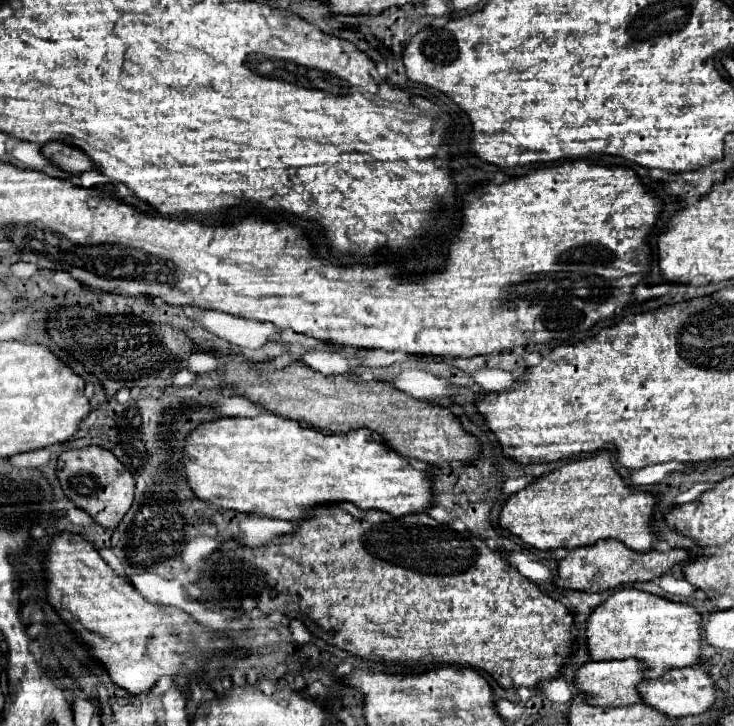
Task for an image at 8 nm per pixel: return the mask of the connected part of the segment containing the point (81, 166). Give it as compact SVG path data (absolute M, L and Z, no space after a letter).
M49 141L41 145L41 153L67 173L83 173L95 169L95 163L89 159L85 151L63 141Z

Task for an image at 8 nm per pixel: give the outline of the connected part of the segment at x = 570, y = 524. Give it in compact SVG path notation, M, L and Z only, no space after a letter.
M599 451L593 457L567 463L539 477L527 489L513 493L503 505L501 525L537 549L579 549L601 539L617 539L633 551L647 553L659 541L651 527L657 499L649 491L627 485L611 463L611 451Z

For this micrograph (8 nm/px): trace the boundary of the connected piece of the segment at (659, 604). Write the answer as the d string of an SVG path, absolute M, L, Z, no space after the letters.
M621 589L603 601L587 619L587 647L593 661L605 659L629 659L635 657L647 665L647 679L659 679L675 667L693 667L701 661L701 627L703 617L691 603L677 603L653 593L637 589Z

